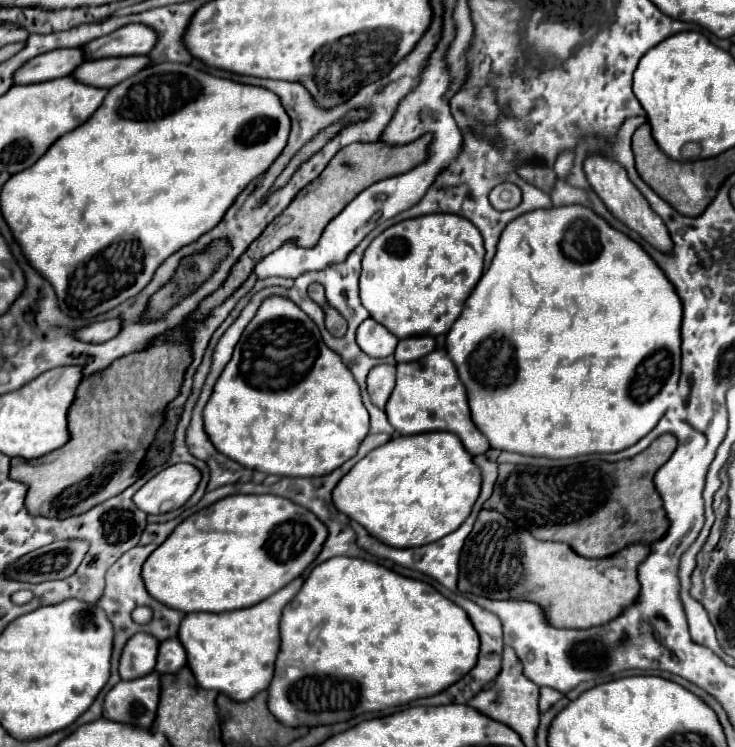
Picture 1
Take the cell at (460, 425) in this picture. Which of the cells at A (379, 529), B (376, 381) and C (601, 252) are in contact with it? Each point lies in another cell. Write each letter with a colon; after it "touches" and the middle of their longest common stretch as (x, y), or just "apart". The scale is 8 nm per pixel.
A: touches (441, 430)
B: touches (393, 388)
C: touches (467, 398)

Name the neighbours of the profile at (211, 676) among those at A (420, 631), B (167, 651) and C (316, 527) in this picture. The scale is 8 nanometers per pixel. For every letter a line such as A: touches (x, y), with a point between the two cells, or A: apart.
A: touches (280, 635)
B: touches (183, 647)
C: touches (244, 607)

